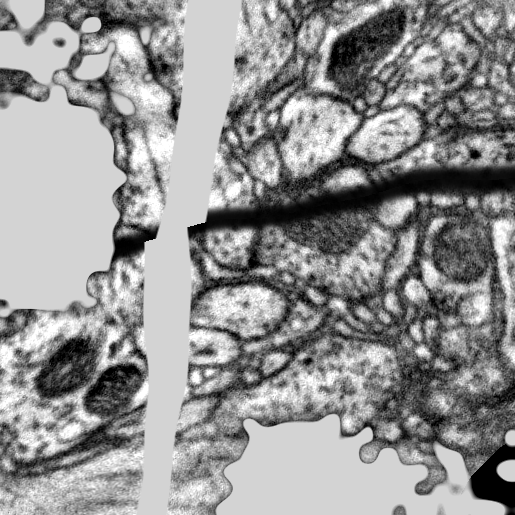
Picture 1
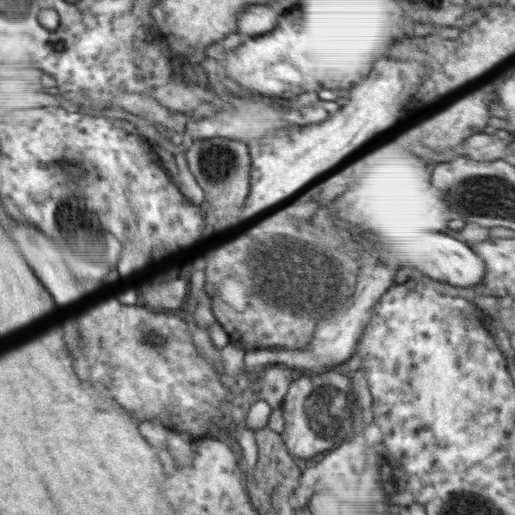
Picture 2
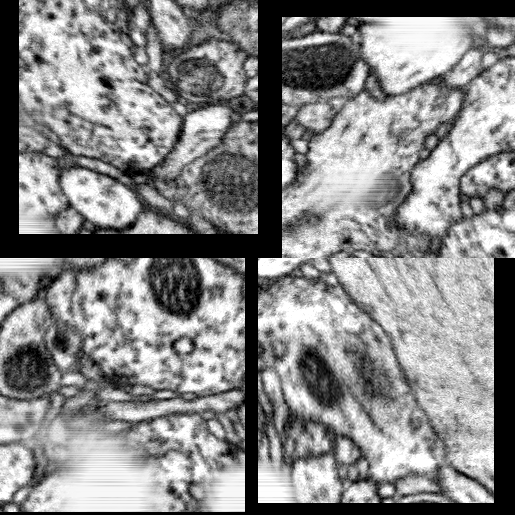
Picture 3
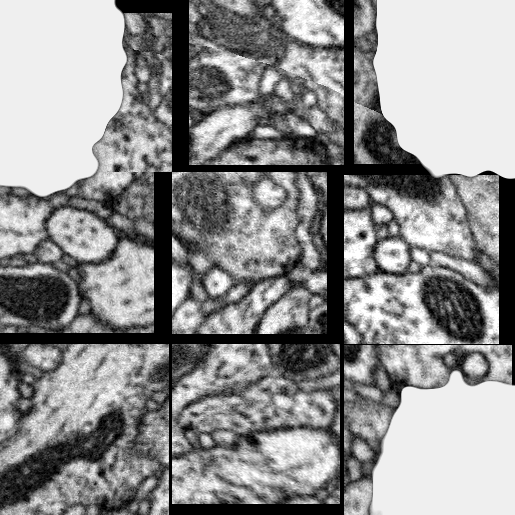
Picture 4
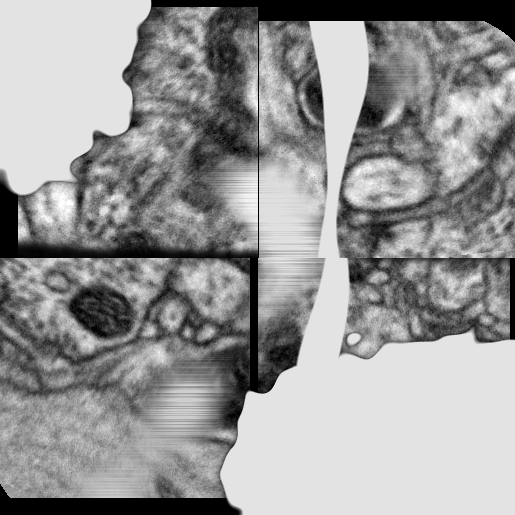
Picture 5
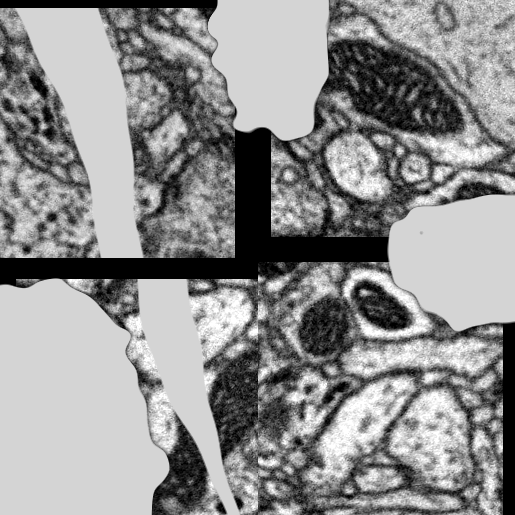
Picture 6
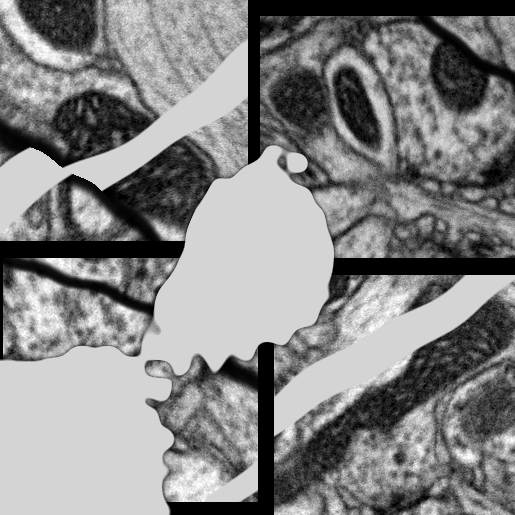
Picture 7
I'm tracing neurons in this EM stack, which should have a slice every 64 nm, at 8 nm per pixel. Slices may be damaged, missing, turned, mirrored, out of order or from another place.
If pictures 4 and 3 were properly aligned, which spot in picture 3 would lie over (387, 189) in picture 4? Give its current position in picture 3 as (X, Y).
(352, 420)

